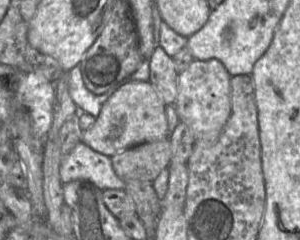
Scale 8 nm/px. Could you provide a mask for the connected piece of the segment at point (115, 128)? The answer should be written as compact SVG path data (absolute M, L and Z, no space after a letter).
M122 81L102 105L95 123L82 133L82 142L94 151L112 157L142 143L169 138L166 105L149 81Z

